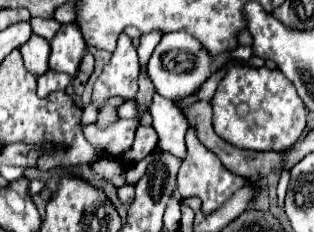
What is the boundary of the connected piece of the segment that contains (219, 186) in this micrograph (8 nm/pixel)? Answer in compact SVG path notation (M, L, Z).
M189 126L185 142L187 142L187 156L185 156L185 160L181 164L181 170L179 170L179 176L177 176L177 180L179 180L179 188L177 190L179 190L181 196L197 196L197 198L201 198L201 202L203 202L201 204L201 212L205 212L207 216L213 214L217 208L221 208L225 204L225 200L229 200L243 186L251 186L253 188L253 200L259 198L263 186L261 184L253 184L249 178L243 178L243 176L235 174L235 172L229 172L219 162L217 154L207 150L201 144L201 140L197 138L197 130L193 126Z

